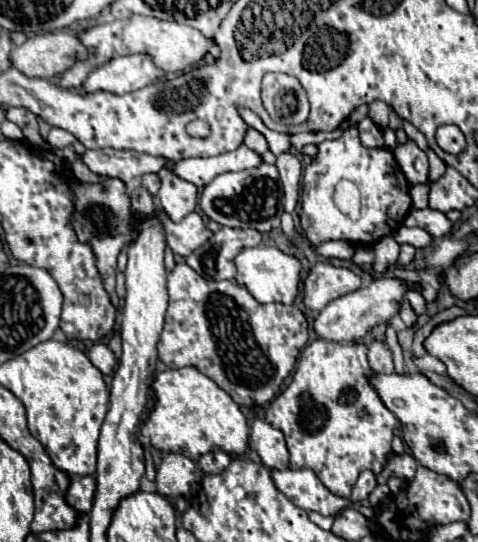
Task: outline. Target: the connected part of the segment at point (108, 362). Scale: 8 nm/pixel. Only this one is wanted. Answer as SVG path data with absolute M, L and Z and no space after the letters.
M96 343L96 345L90 347L90 351L88 351L88 359L90 359L92 365L98 367L104 375L110 375L110 373L114 371L116 357L114 357L114 353L112 353L106 345L102 345L102 343Z

